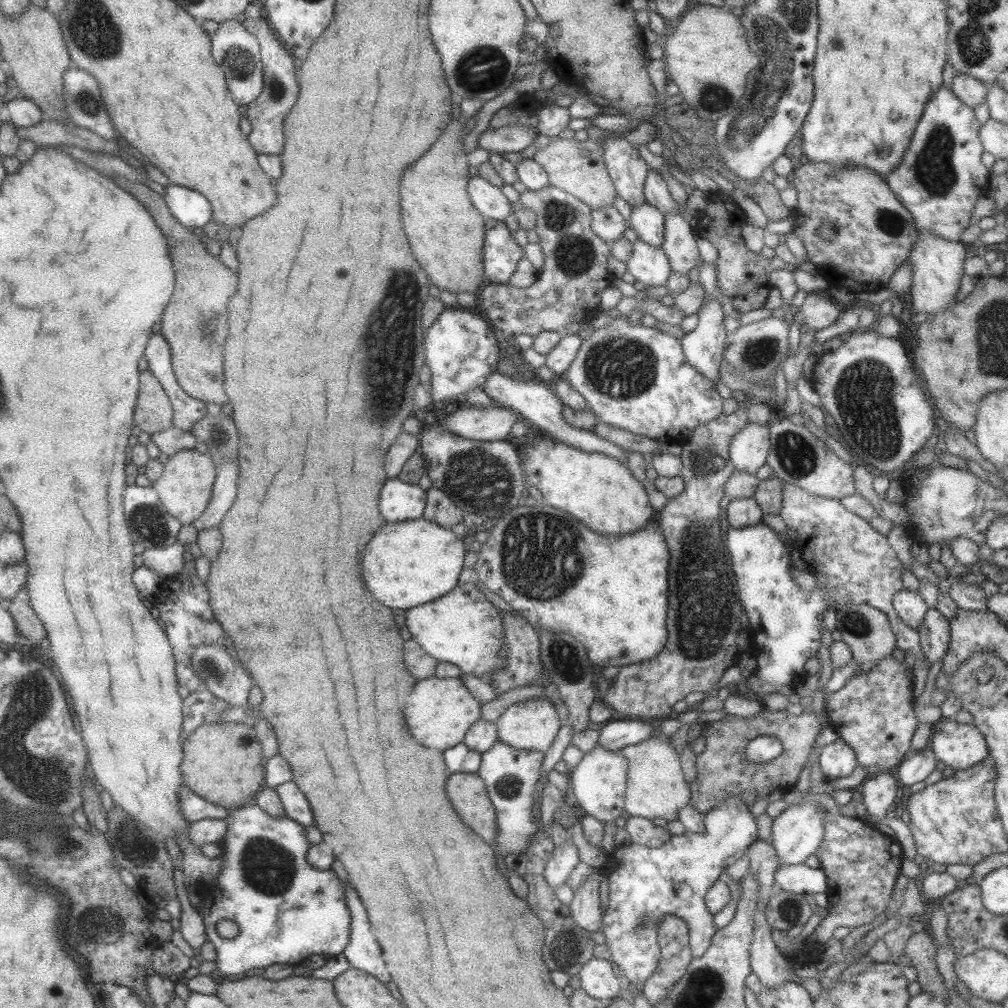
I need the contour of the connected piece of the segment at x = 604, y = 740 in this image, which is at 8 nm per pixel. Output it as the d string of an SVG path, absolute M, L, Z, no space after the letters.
M622 717L608 722L600 730L597 746L619 751L625 746L638 744L651 737L653 730L650 720Z

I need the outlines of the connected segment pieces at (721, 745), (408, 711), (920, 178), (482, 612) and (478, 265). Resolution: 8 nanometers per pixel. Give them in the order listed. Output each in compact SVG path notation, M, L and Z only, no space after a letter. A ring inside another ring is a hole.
M768 711L754 718L741 718L727 714L718 722L706 723L703 725L703 734L706 736L704 751L697 755L696 780L691 784L691 799L689 804L694 806L701 813L714 810L716 806L728 800L731 796L737 796L746 806L752 805L766 795L770 795L774 790L794 784L800 772L808 762L811 748L814 746L817 736L822 728L830 727L828 713L823 718L814 712L804 711L800 716L789 714L787 711ZM757 736L774 736L783 744L782 754L768 762L752 762L747 759L746 747L748 743Z
M432 676L420 680L408 692L404 700L404 716L414 742L426 748L446 750L462 743L470 726L482 719L480 706L481 702L470 694L461 678Z
M942 85L934 92L920 118L908 152L902 156L902 163L885 178L898 200L911 212L915 227L922 235L935 235L950 242L962 242L962 233L969 227L972 211L976 206L981 186L990 183L992 172L982 164L983 145L979 138L981 124L974 110L960 101L954 93Z
M473 580L464 586L456 586L452 592L448 592L446 596L430 602L430 604L410 608L406 612L406 626L412 632L412 638L422 646L422 650L426 654L430 654L439 662L455 664L463 673L488 680L494 671L505 667L506 653L504 653L502 612L486 598Z
M462 118L452 120L430 152L406 170L400 196L406 236L429 282L440 291L477 294L487 283L483 257L486 217L476 210L467 191L472 177L464 150L466 122L468 120Z

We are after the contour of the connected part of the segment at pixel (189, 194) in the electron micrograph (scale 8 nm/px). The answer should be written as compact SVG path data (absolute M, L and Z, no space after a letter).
M169 183L163 199L174 218L188 229L203 229L212 220L210 201L198 191Z

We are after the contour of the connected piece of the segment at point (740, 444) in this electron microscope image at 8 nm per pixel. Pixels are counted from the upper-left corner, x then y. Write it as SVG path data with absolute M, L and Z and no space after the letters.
M749 422L732 439L729 453L730 462L736 471L755 474L767 462L770 450L770 429L767 424Z

